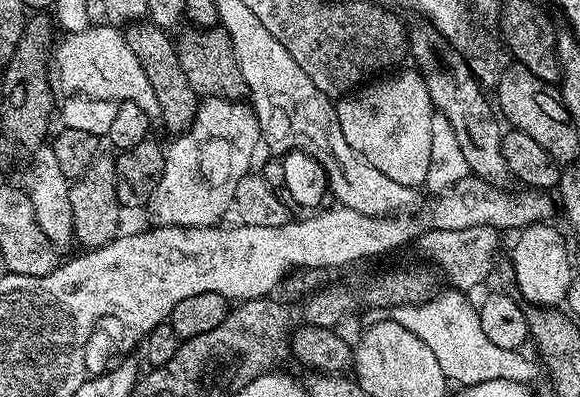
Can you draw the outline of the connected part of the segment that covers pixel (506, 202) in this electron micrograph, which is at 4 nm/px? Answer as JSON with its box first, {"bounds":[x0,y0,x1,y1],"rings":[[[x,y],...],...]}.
{"bounds":[428,176,557,232],"rings":[[[474,176],[457,182],[442,193],[438,197],[440,199],[430,208],[428,227],[435,230],[455,231],[460,228],[489,226],[503,232],[506,232],[505,230],[517,232],[531,224],[550,221],[550,217],[556,215],[557,204],[550,193],[530,188],[522,189],[519,194],[507,194],[502,190],[502,187]]]}

